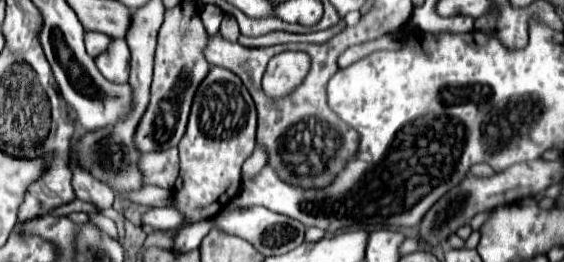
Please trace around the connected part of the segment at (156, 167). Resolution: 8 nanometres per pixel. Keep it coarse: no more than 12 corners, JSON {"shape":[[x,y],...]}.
{"shape":[[177,147],[143,153],[145,185],[171,189],[179,175]]}

